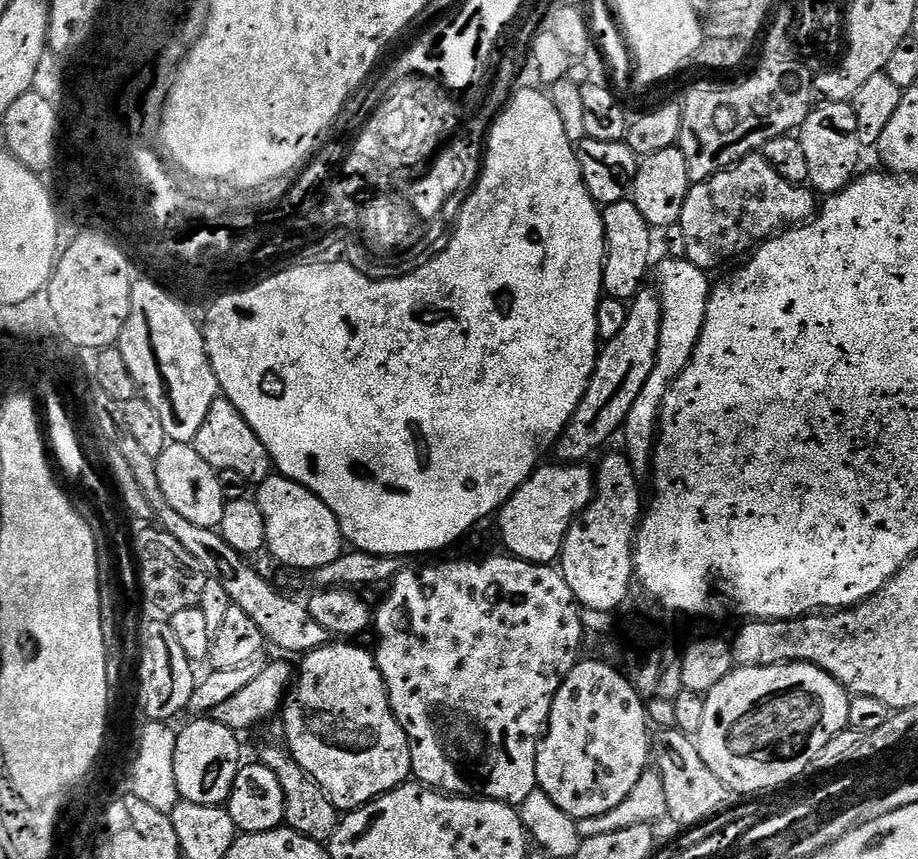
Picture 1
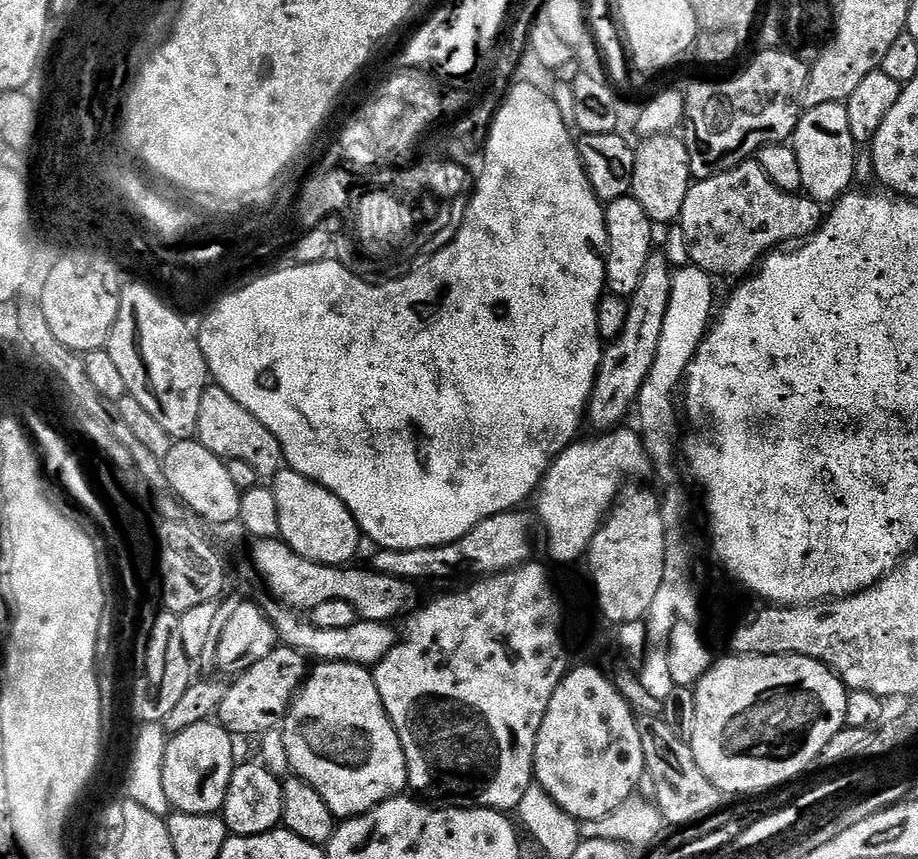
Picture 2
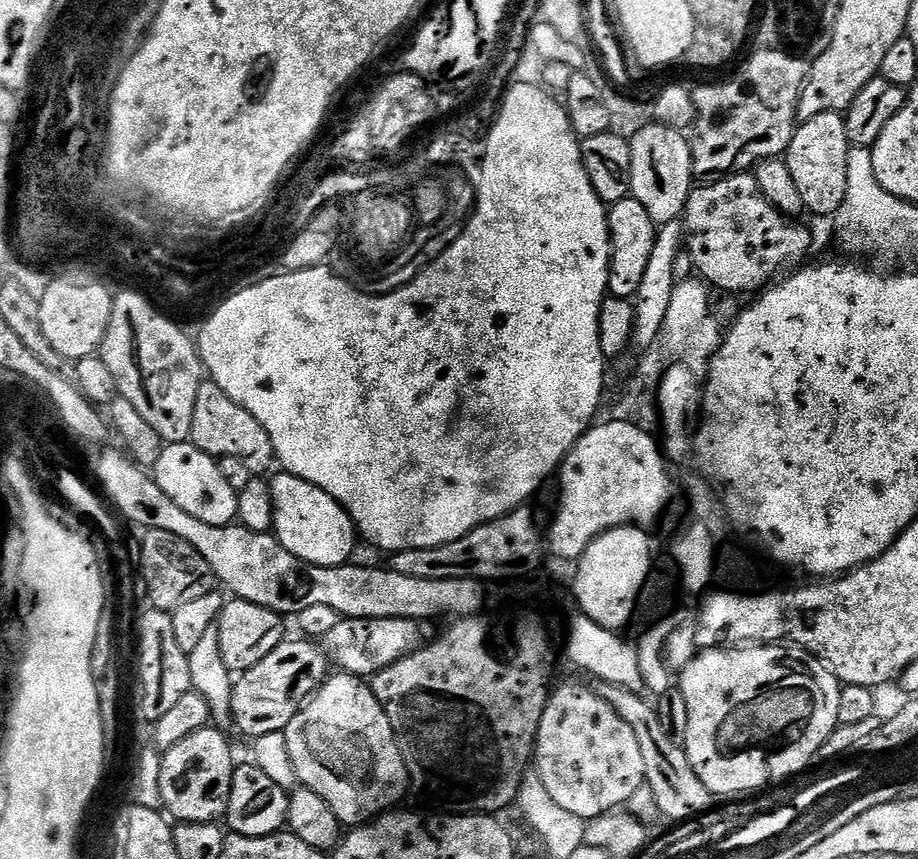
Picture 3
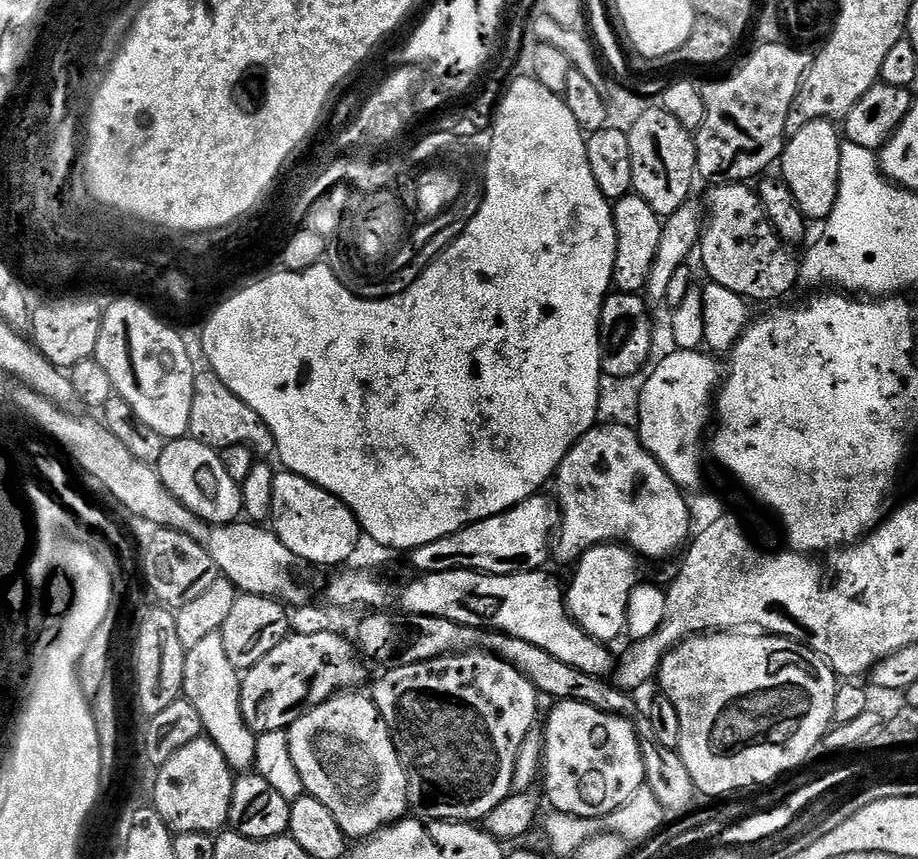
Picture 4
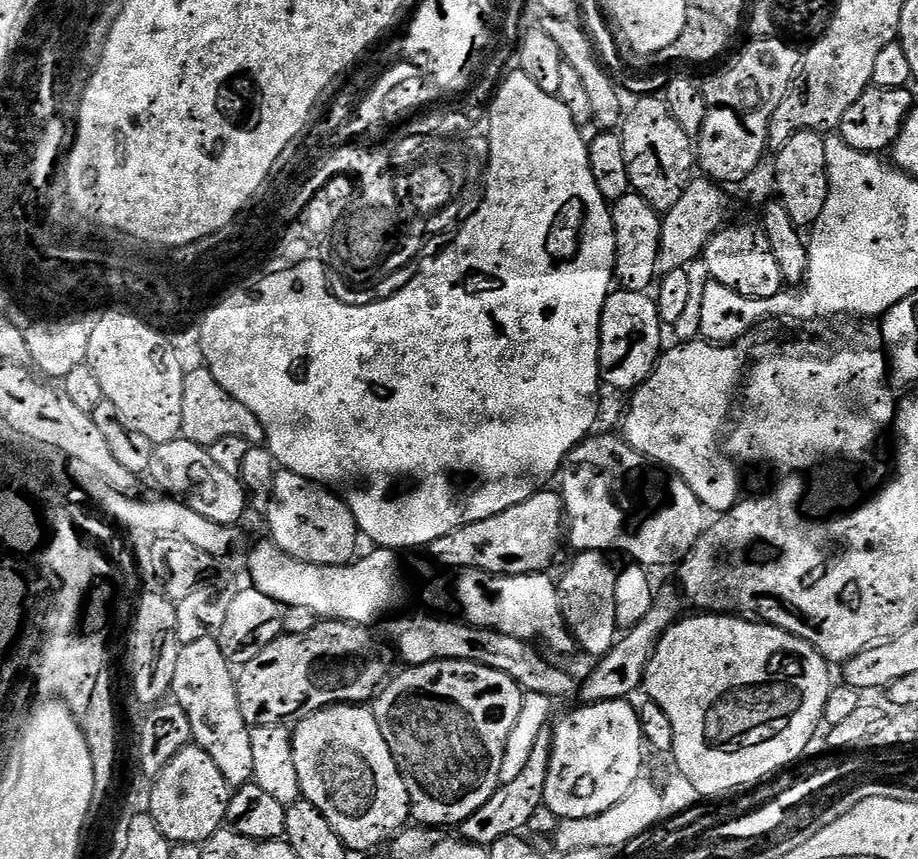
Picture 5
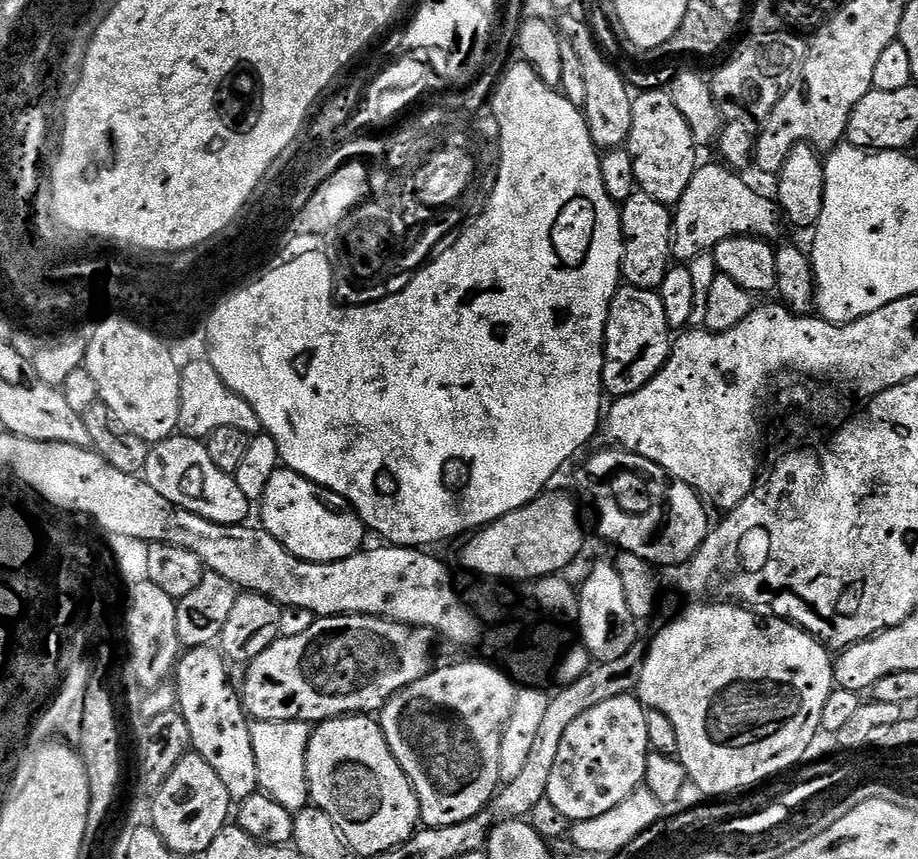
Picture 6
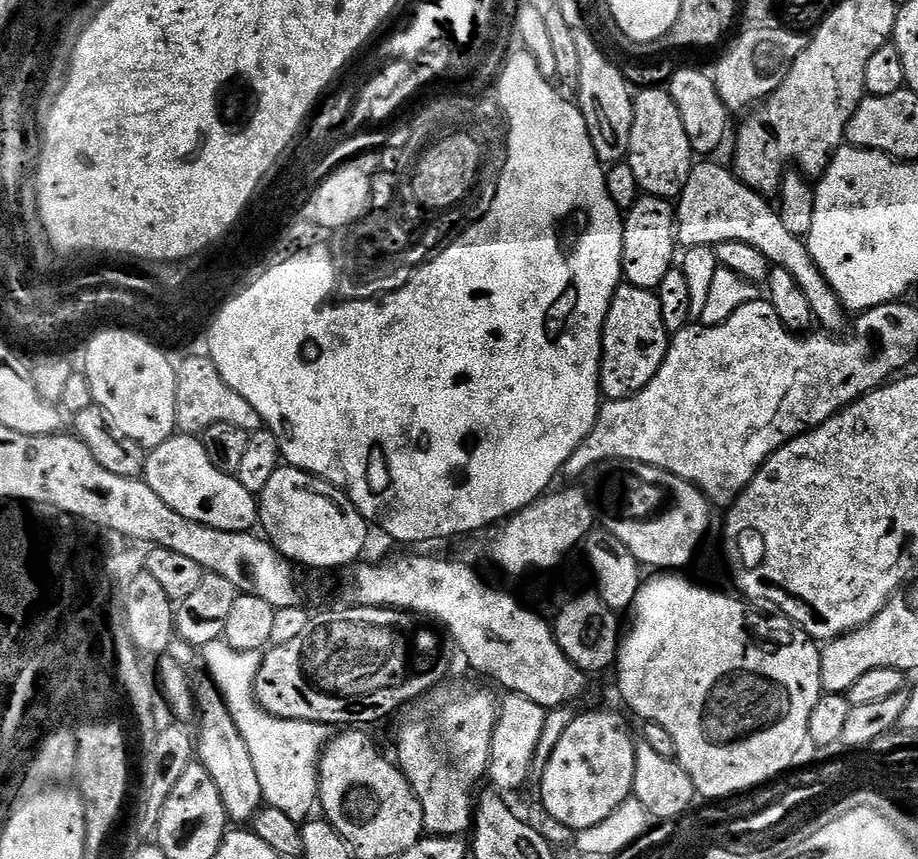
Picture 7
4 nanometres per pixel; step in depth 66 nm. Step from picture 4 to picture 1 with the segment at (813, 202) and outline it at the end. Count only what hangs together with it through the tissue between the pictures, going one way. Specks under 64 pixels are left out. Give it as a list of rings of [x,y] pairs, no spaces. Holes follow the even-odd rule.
[[[829,100],[817,103],[800,125],[798,139],[806,154],[808,184],[817,193],[840,192],[857,175],[856,167],[860,164],[862,145],[858,138],[858,118],[849,101]]]

